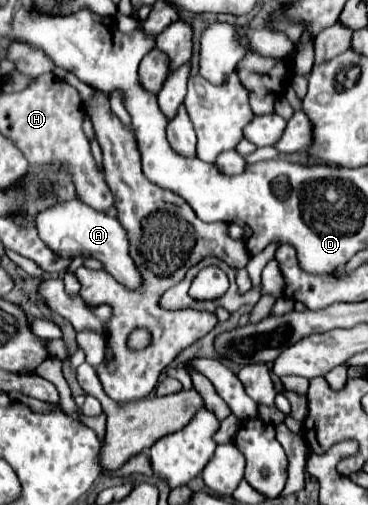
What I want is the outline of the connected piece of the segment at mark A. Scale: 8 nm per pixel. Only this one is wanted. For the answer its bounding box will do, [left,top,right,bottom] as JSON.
[36,201,142,291]

